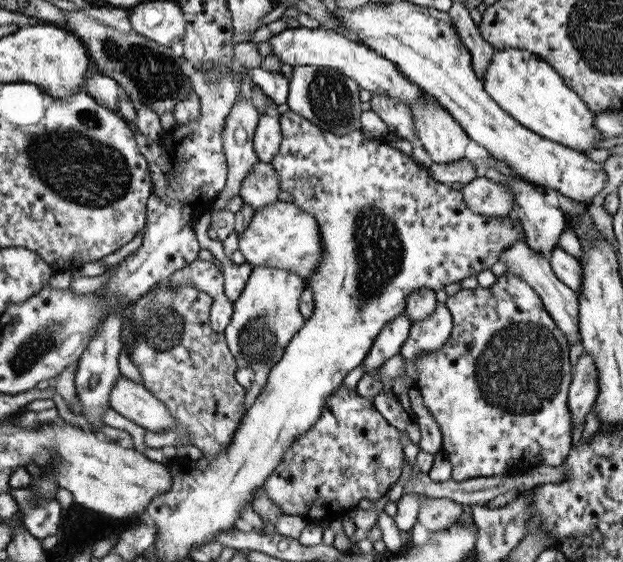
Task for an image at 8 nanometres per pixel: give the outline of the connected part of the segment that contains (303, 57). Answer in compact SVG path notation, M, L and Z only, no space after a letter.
M288 26L268 42L271 44L271 52L282 60L282 64L290 64L293 67L313 65L336 68L345 76L355 79L360 88L380 96L389 96L394 100L403 100L411 108L422 94L421 88L399 72L393 62L379 56L375 50L367 48L361 42L352 41L333 29Z

